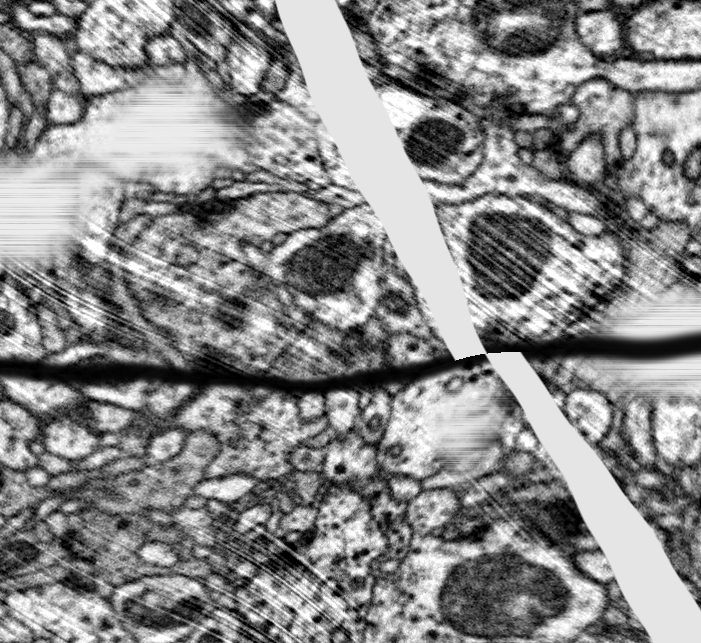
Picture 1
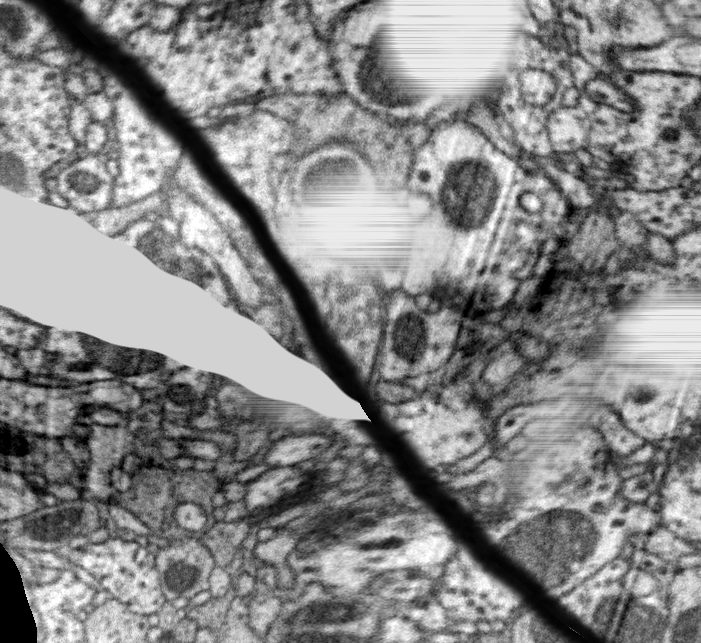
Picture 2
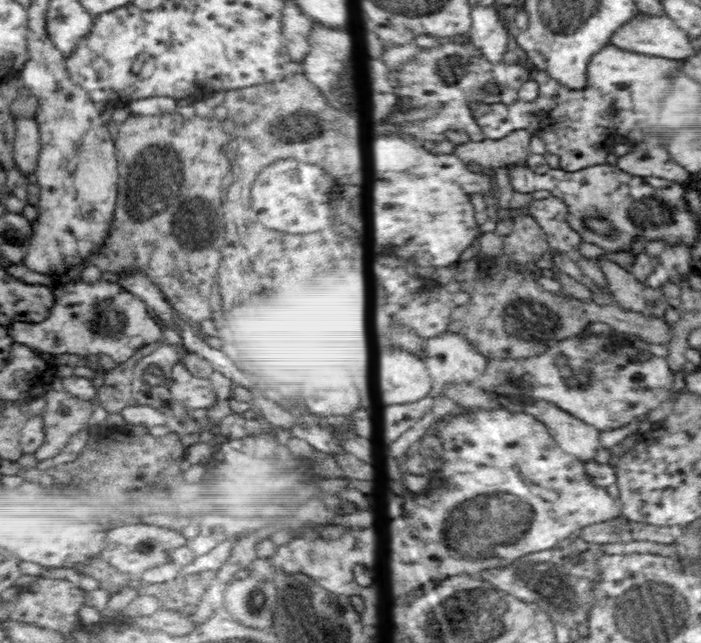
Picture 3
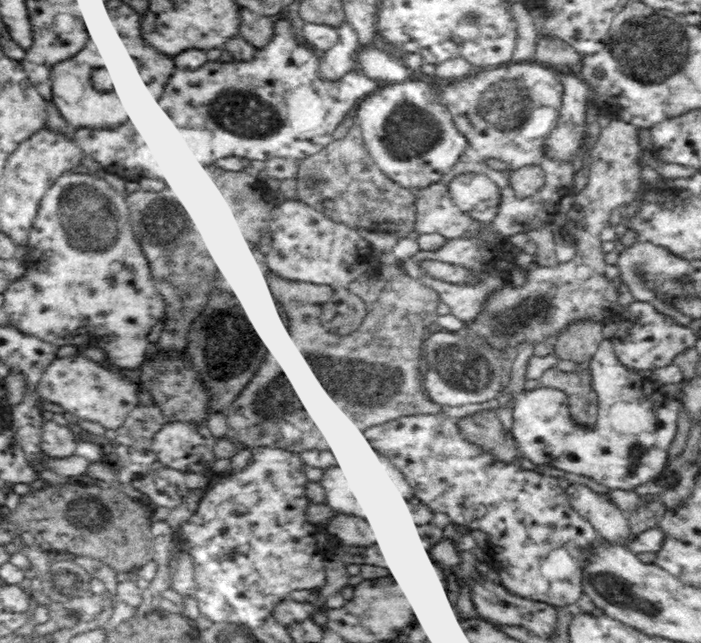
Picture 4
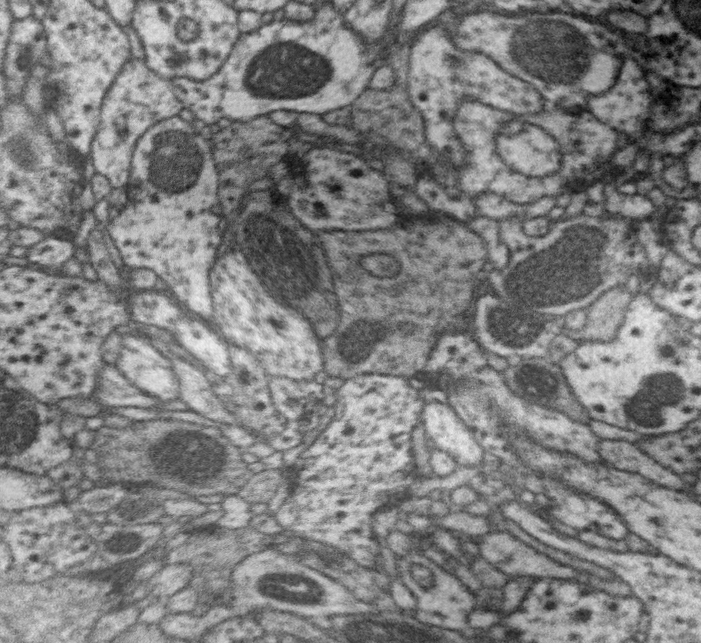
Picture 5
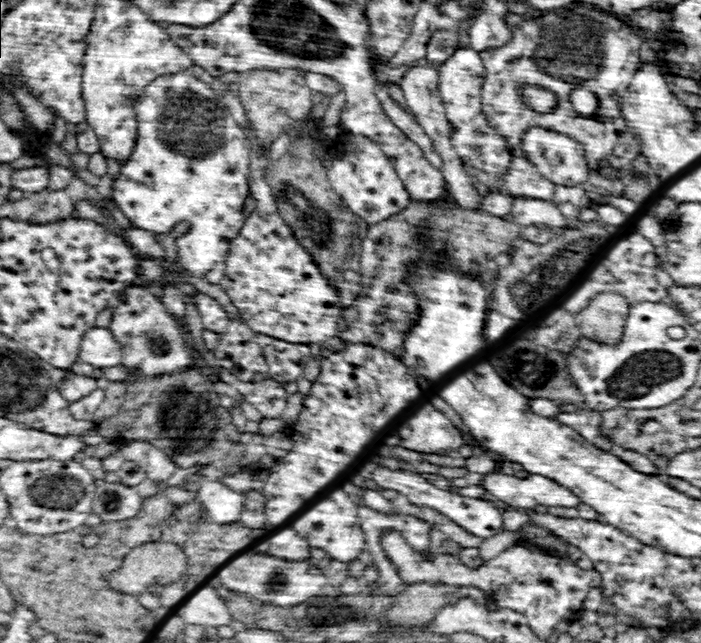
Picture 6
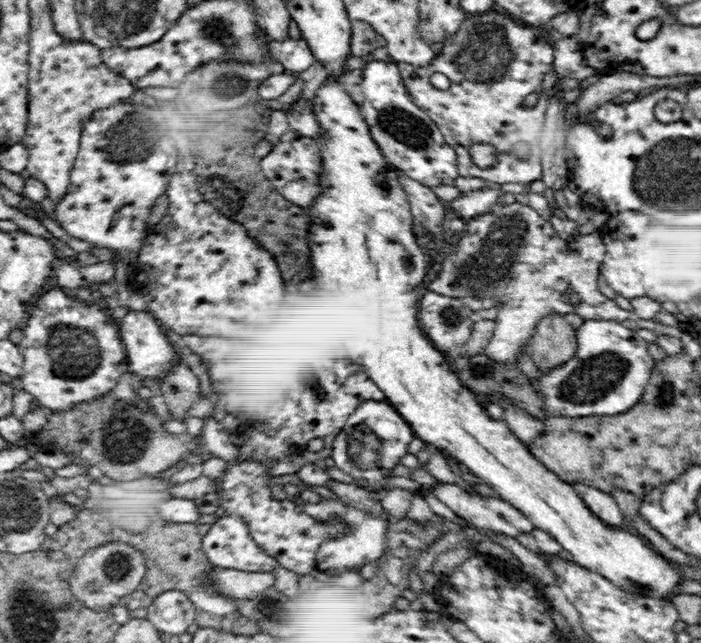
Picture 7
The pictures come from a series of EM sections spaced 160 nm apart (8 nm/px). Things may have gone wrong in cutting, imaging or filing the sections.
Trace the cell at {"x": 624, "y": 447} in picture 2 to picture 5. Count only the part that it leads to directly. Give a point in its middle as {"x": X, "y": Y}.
{"x": 627, "y": 456}

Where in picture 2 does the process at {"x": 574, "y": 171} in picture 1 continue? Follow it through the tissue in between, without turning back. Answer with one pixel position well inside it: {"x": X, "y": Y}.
{"x": 536, "y": 88}

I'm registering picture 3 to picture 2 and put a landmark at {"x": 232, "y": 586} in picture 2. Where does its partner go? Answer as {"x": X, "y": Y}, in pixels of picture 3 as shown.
{"x": 222, "y": 567}

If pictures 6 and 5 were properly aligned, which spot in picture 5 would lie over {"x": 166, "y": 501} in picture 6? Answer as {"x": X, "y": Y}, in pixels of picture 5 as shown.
{"x": 175, "y": 526}

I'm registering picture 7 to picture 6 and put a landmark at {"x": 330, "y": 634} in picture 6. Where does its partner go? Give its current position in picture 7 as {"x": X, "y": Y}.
{"x": 282, "y": 638}

